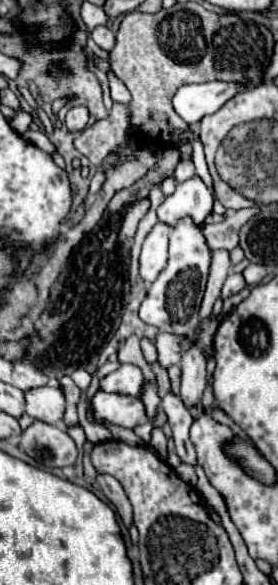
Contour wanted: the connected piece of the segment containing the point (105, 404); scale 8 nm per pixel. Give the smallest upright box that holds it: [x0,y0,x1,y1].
[93,390,149,428]

